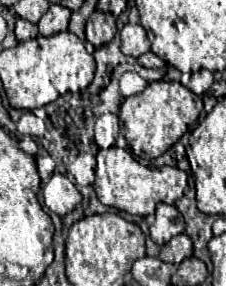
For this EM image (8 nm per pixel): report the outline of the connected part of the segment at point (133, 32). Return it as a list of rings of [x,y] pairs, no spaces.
[[[126,24],[120,32],[122,36],[122,52],[126,56],[134,56],[138,58],[140,54],[150,50],[150,40],[146,36],[146,30],[140,24]]]

